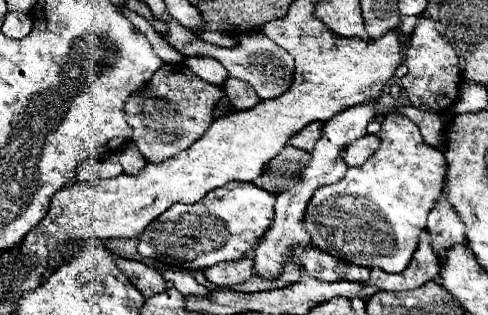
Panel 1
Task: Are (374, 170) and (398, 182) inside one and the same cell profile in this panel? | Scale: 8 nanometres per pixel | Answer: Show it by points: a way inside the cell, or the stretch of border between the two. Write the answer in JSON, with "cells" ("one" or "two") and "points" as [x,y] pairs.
{"cells":"one","points":[[386,181]]}

